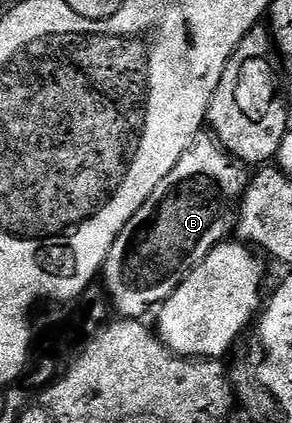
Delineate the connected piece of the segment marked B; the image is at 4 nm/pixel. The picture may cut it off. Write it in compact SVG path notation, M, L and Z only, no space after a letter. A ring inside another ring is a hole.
M210 133L196 134L189 148L185 148L181 160L177 160L173 172L169 172L169 176L165 176L165 180L161 180L157 188L153 188L149 200L145 200L145 204L137 208L129 224L121 228L121 232L115 237L113 248L103 261L101 282L107 285L106 297L110 305L114 309L116 306L122 317L139 320L144 317L146 310L154 311L201 264L201 260L209 256L211 249L232 233L237 221L237 207L245 189L245 174L243 178L238 169L242 170Z

